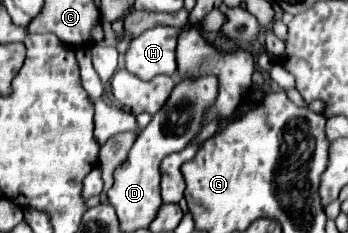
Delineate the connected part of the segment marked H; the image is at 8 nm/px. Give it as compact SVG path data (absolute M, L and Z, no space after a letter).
M154 26L134 40L126 50L126 68L140 76L142 80L150 80L158 74L176 74L176 44L178 36L188 26Z

